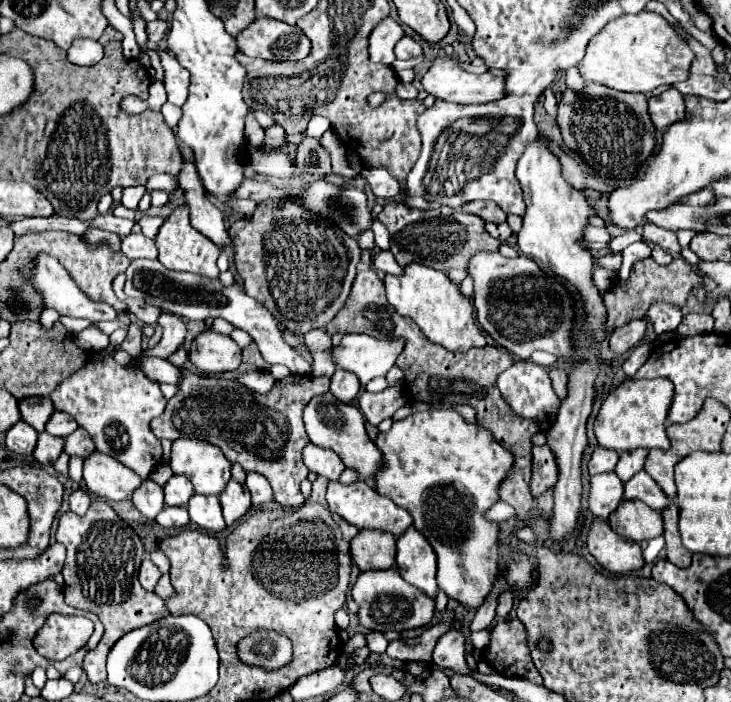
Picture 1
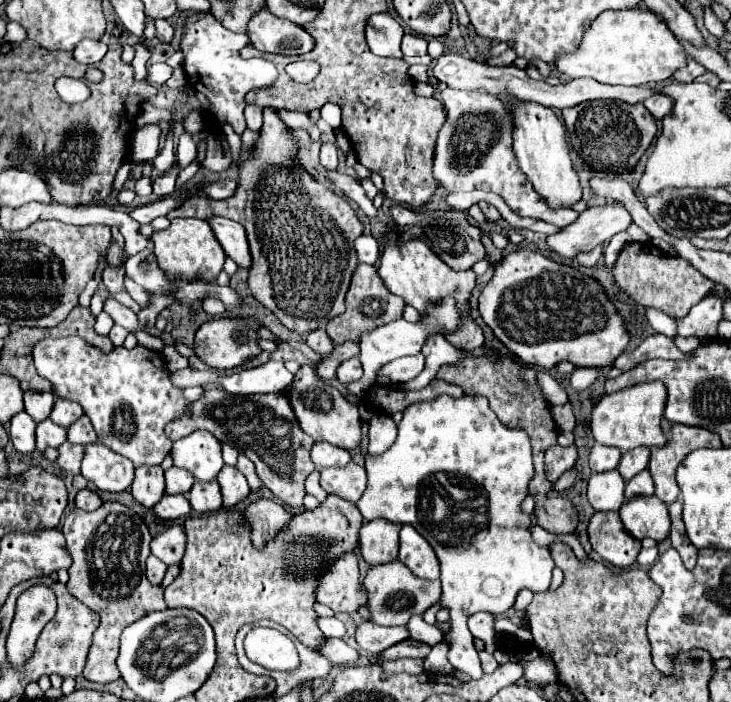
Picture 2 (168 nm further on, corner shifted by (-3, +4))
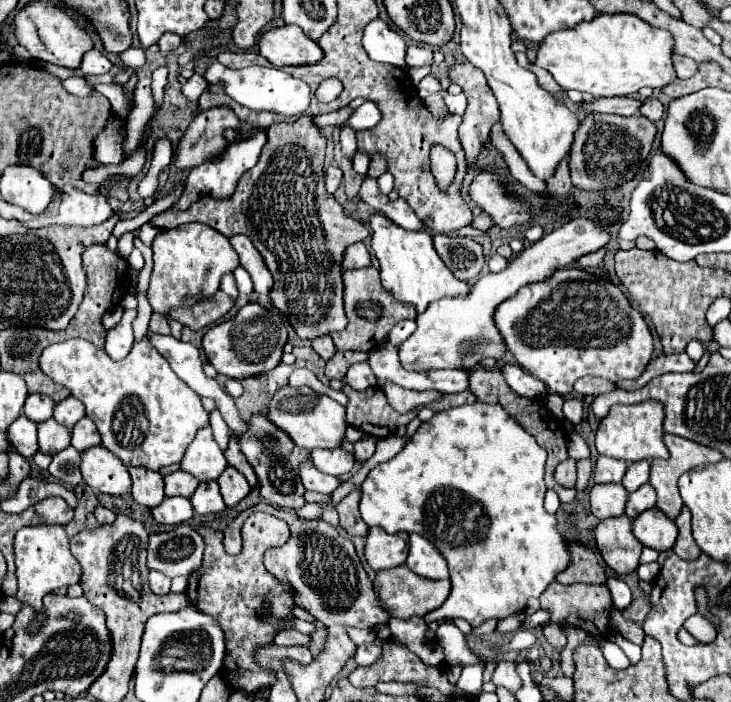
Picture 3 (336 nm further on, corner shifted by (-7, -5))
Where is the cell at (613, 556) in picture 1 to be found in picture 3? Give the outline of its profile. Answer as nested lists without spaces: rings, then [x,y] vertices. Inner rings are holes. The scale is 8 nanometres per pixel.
[[[623,514],[619,518],[607,518],[595,528],[597,548],[607,566],[617,574],[631,574],[639,566],[641,542],[631,532],[631,520]]]

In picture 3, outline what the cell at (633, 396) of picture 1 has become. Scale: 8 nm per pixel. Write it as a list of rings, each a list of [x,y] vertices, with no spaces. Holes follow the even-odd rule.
[[[645,400],[639,404],[617,404],[609,410],[607,418],[599,422],[597,430],[597,450],[603,456],[611,456],[625,462],[637,462],[637,460],[653,460],[653,458],[667,458],[669,452],[663,444],[663,420],[665,410],[661,402]]]

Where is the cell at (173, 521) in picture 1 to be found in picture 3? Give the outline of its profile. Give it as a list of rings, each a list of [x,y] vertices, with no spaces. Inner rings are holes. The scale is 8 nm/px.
[[[181,496],[165,498],[151,512],[153,512],[153,518],[159,524],[169,524],[169,526],[177,526],[177,524],[183,524],[183,522],[187,522],[187,520],[193,518],[193,506],[191,506],[191,502],[187,498],[181,498]]]

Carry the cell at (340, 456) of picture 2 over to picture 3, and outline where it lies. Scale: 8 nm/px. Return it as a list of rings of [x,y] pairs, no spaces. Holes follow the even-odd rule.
[[[343,448],[313,450],[311,452],[311,460],[313,460],[313,464],[315,464],[317,470],[321,470],[323,474],[331,474],[331,476],[349,474],[353,470],[353,464],[355,464],[353,454],[349,454]]]

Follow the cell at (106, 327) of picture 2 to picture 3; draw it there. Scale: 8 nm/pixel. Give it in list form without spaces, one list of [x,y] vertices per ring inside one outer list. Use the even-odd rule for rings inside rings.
[[[115,306],[113,310],[109,310],[105,316],[103,316],[103,328],[105,330],[111,330],[123,316],[123,308],[121,306]]]

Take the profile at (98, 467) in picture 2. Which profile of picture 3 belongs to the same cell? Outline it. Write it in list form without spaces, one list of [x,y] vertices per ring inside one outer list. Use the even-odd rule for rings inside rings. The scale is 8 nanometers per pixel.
[[[95,446],[83,452],[79,468],[81,468],[83,480],[95,492],[121,496],[131,490],[131,476],[127,472],[127,466],[119,462],[119,458],[115,458],[103,446]]]

